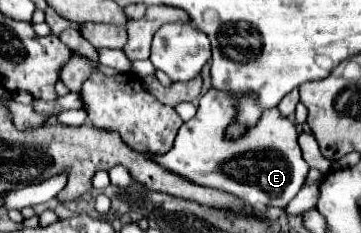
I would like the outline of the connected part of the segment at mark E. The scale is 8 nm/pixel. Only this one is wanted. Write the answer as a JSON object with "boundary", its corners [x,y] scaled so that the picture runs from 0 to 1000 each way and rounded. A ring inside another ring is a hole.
{"boundary":[[[582,378],[554,421],[543,498],[504,532],[504,549],[488,584],[482,635],[465,661],[421,670],[421,678],[438,704],[449,704],[454,721],[465,721],[471,738],[504,747],[510,764],[532,773],[537,790],[620,815],[632,833],[670,850],[693,884],[776,884],[776,893],[787,893],[825,833],[825,815],[842,798],[842,773],[853,747],[853,704],[842,695],[825,601],[820,601],[825,592],[820,541],[798,506],[787,506],[770,481],[770,464],[748,464],[748,472],[726,481],[720,515],[693,558],[681,558],[681,575],[670,575],[665,592],[626,592],[626,558],[643,541],[643,524],[654,506],[659,421],[670,421],[670,403],[626,403],[620,386]]]}

